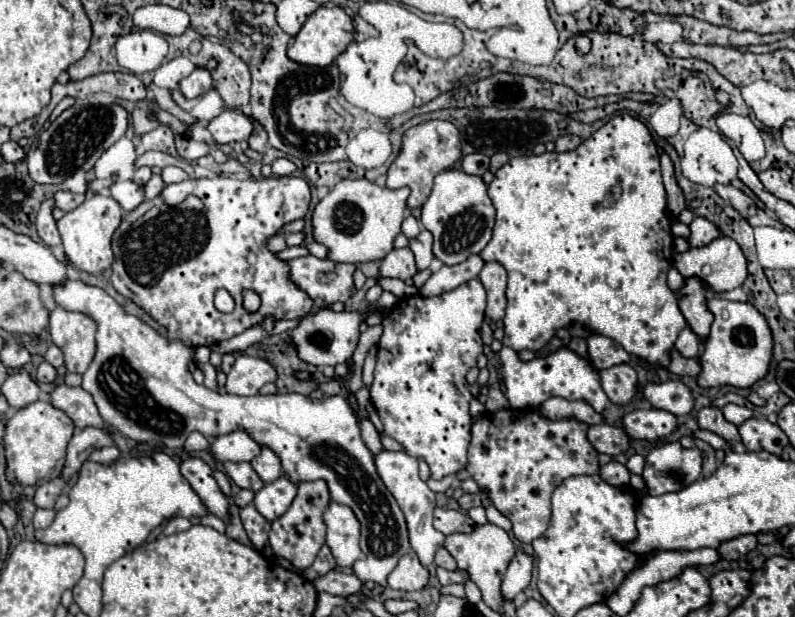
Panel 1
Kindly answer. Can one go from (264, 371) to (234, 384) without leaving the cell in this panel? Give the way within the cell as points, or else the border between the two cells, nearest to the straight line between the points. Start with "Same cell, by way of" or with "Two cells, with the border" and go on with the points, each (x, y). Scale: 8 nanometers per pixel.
Same cell, by way of (254, 372)

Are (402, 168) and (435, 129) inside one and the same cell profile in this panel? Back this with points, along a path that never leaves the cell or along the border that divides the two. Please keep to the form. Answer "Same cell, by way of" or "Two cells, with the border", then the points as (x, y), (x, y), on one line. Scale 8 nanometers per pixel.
Same cell, by way of (412, 143)

